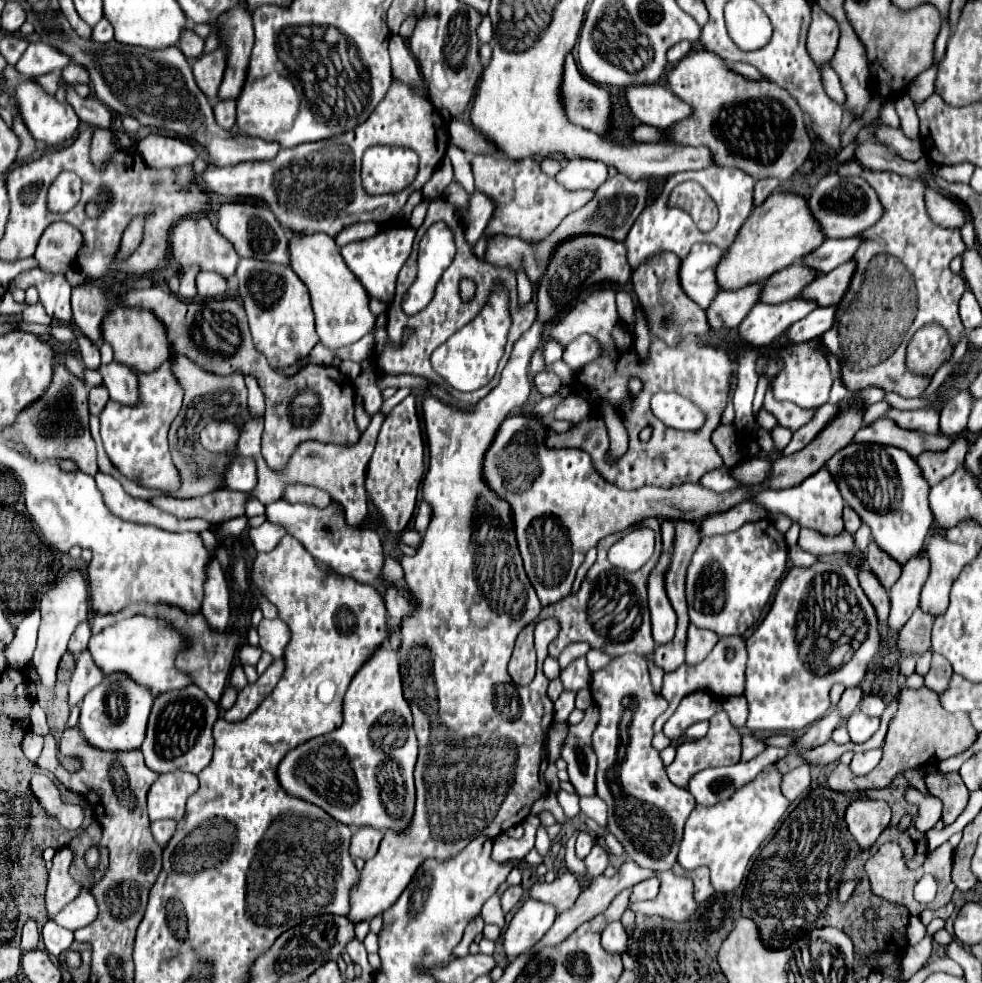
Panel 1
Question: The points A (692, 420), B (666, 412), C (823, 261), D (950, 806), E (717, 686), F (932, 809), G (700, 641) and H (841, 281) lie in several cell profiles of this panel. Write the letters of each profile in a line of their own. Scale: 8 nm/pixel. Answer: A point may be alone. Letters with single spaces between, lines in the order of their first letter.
A B
C
D
E
F
G
H

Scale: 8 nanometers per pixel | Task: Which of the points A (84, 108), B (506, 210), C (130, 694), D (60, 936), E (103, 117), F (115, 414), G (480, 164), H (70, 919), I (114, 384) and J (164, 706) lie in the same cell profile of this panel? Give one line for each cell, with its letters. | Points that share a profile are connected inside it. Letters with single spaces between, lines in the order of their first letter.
A E
B G
C
D
F
H
I
J

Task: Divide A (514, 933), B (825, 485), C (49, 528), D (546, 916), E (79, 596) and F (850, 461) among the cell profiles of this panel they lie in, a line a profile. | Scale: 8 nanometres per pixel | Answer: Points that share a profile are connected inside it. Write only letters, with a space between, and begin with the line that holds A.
A D
B
C
E
F

